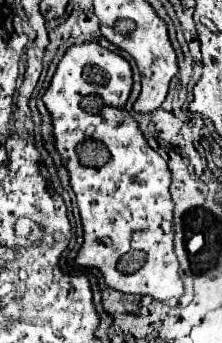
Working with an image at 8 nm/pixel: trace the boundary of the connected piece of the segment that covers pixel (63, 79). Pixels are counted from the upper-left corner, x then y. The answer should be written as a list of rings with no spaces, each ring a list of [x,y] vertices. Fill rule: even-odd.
[[[88,42],[76,44],[64,54],[44,94],[44,104],[52,114],[56,148],[70,172],[70,184],[84,224],[84,244],[76,264],[100,268],[106,284],[118,292],[150,294],[166,302],[180,298],[184,292],[174,252],[174,232],[162,230],[162,222],[172,220],[174,210],[170,198],[172,174],[166,160],[146,144],[136,120],[126,112],[124,106],[130,92],[132,68],[128,60],[96,42]],[[110,242],[124,250],[108,248]],[[130,250],[144,250],[148,260],[138,271],[124,274],[116,268],[116,262]]]

